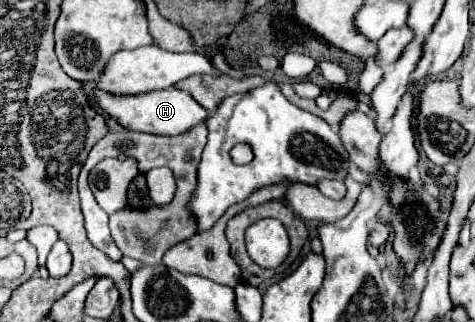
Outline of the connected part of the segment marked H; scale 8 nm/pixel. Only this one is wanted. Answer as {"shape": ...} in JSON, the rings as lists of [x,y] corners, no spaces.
{"shape":[[[176,87],[140,93],[140,95],[114,95],[114,93],[106,93],[102,89],[94,89],[94,99],[100,105],[100,109],[104,109],[106,115],[114,117],[124,129],[154,133],[154,135],[178,135],[178,133],[188,131],[190,127],[202,123],[208,117],[208,111],[202,109],[192,99],[190,93],[180,91]]]}

